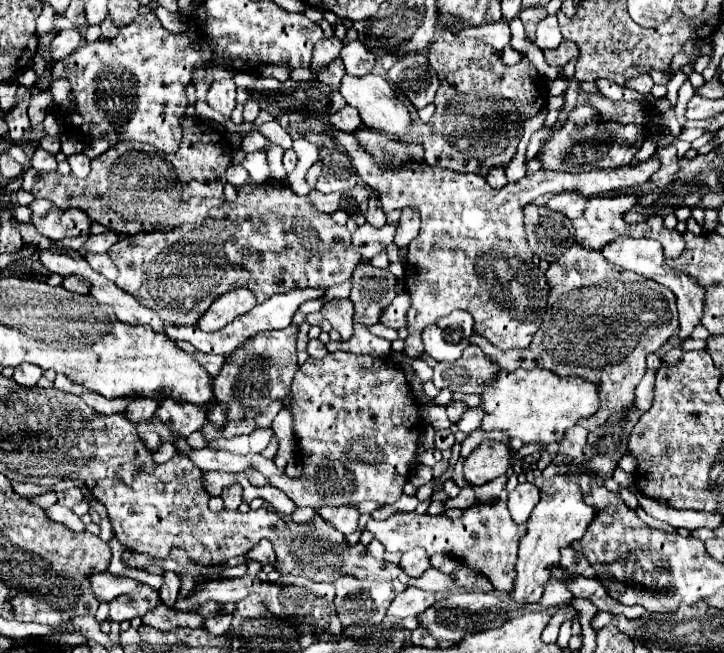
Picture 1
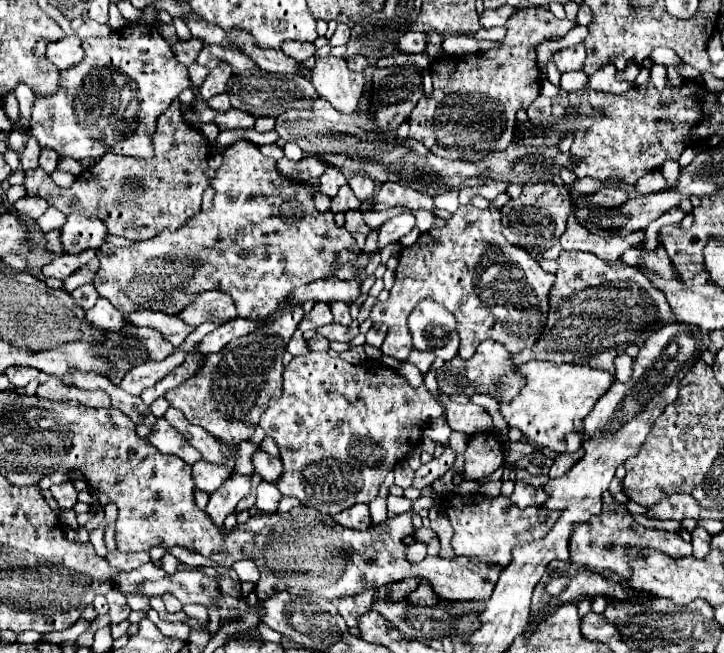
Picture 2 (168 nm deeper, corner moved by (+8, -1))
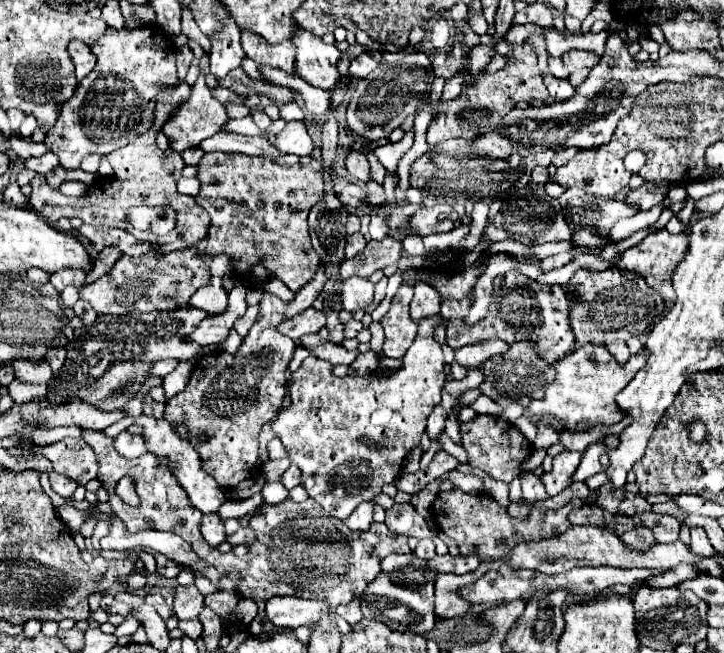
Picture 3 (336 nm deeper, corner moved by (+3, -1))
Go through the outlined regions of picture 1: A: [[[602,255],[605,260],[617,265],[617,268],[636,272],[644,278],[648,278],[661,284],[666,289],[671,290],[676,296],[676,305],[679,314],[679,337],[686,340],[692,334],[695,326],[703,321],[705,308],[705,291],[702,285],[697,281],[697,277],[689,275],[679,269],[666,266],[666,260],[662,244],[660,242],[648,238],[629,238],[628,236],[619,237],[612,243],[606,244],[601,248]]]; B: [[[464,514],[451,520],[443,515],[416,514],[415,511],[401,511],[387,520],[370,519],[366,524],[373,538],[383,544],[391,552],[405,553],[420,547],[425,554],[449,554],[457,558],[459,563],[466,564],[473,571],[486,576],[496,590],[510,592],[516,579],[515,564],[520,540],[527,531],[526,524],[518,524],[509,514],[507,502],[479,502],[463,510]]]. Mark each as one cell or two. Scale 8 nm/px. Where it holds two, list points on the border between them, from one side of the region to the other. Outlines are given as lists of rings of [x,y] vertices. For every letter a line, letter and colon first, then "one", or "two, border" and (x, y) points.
A: one
B: one

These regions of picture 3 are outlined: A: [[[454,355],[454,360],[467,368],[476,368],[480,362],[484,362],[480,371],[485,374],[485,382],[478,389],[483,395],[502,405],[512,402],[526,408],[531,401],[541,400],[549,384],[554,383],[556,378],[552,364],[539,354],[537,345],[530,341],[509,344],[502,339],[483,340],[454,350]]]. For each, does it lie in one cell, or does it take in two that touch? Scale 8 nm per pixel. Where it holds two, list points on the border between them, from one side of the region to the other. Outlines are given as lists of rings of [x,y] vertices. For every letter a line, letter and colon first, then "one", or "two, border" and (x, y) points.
A: two, border (510, 344), (504, 352), (490, 356), (485, 362)

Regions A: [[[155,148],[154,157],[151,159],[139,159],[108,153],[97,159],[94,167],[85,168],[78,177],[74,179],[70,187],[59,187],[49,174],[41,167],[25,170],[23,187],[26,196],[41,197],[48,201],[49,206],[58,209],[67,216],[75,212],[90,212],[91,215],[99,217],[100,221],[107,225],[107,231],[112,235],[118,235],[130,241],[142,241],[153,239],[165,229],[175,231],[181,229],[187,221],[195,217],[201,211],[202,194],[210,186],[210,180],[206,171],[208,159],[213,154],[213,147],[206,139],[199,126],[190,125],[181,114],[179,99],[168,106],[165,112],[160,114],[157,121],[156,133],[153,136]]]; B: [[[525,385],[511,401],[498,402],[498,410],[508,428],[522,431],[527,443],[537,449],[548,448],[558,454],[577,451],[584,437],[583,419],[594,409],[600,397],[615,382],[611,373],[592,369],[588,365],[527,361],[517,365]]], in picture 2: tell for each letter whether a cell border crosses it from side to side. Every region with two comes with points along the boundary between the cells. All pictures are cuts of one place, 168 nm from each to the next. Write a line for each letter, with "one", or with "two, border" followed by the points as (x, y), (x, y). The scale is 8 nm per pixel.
A: one
B: one

